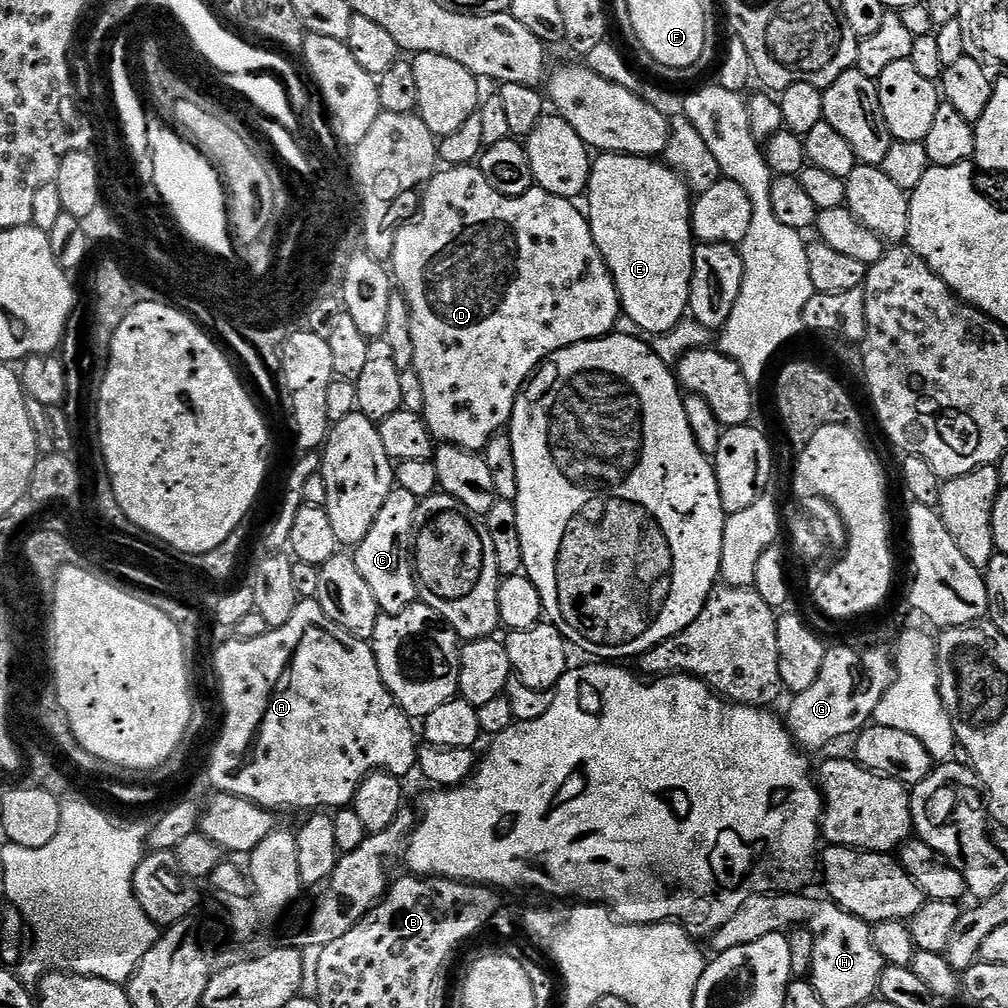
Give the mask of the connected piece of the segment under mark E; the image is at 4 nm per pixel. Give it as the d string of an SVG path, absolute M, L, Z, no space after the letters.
M605 152L597 155L592 161L587 200L588 225L594 234L594 242L616 283L623 315L632 318L644 334L670 331L685 319L692 285L694 200L684 177L675 168L668 167L667 163L656 158Z

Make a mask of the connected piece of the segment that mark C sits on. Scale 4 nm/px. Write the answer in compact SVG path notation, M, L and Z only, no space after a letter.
M398 486L393 487L386 502L382 502L382 510L378 510L378 518L374 518L374 526L370 526L370 534L366 534L366 538L362 538L362 542L354 548L358 570L362 578L366 578L366 583L384 614L406 610L418 600L414 560L410 555L410 541L418 524L416 504L418 498L414 494L409 494Z

